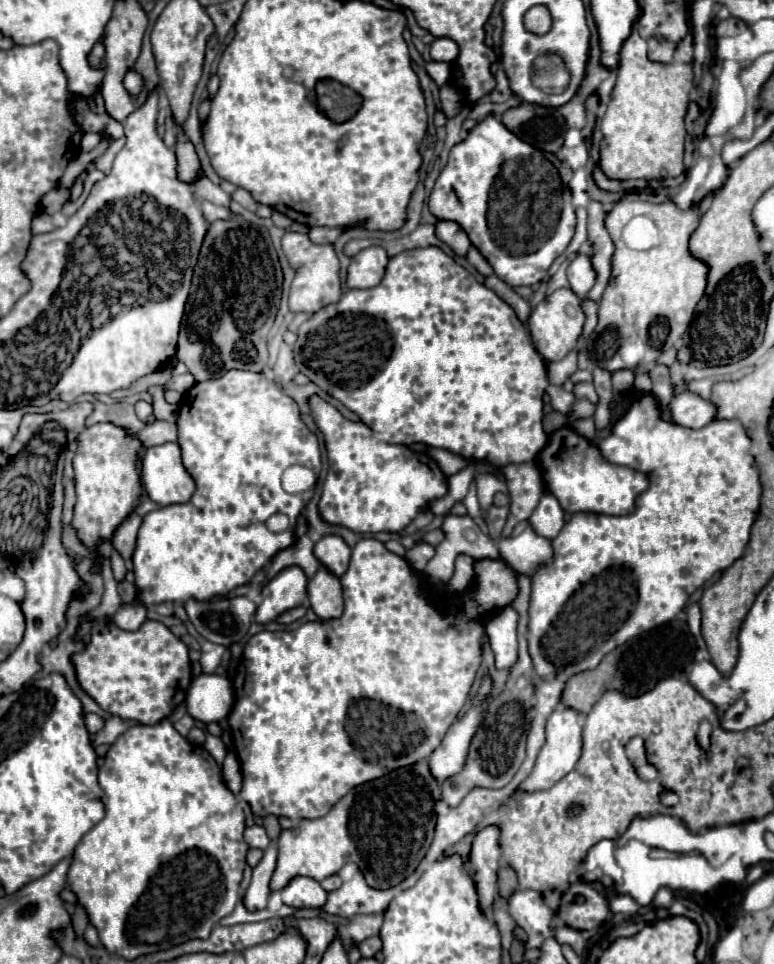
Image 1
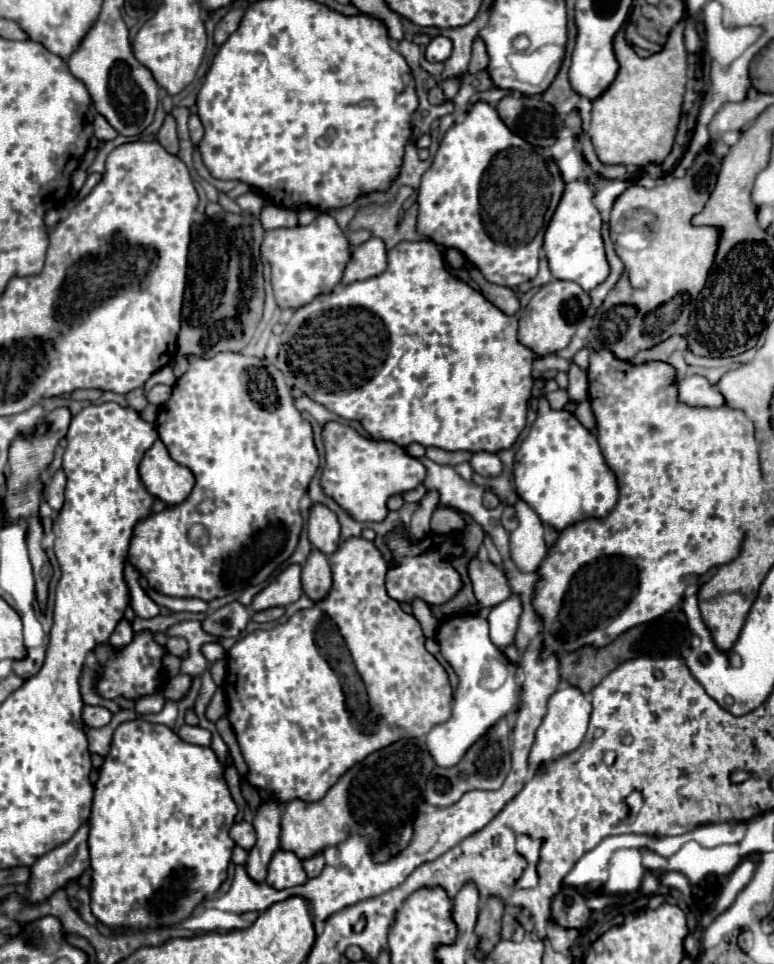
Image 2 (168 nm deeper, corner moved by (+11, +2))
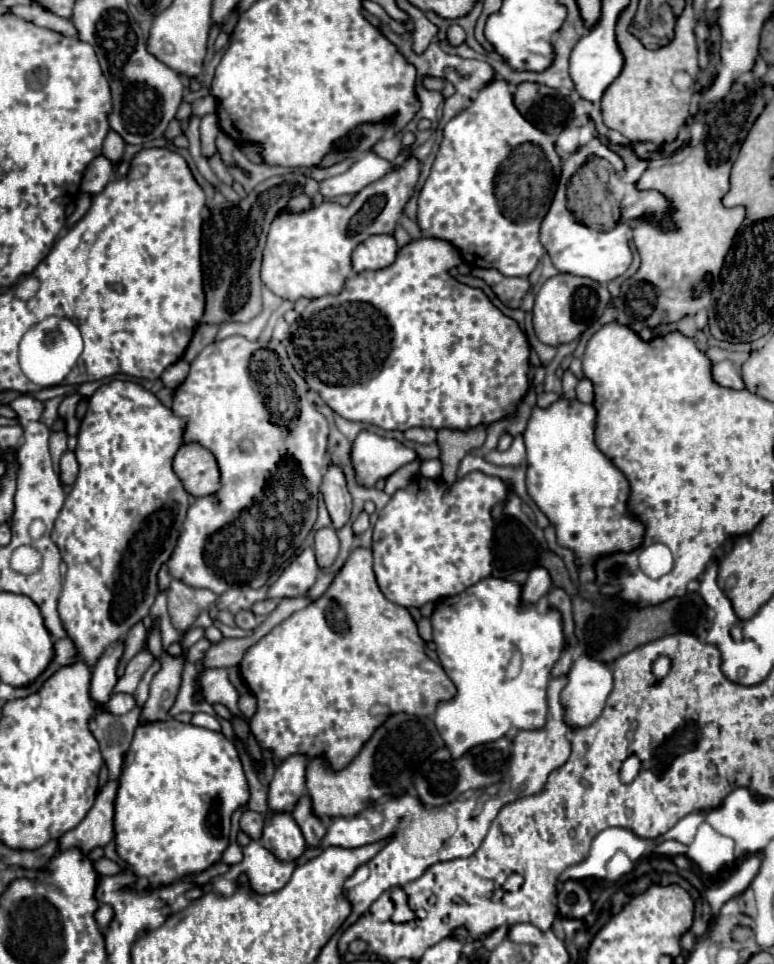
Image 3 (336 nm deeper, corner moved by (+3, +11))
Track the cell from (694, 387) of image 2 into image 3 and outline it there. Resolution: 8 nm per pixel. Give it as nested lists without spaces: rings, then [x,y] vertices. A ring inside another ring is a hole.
[[[729,360],[713,364],[711,374],[713,374],[713,380],[715,380],[719,386],[725,386],[725,388],[731,388],[731,390],[743,390],[743,388],[745,388],[745,386],[743,386],[743,380],[741,380],[741,376],[739,376],[739,370],[737,370]]]

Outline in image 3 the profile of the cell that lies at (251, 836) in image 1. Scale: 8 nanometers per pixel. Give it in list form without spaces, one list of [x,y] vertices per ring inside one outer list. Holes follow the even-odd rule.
[[[247,810],[243,816],[241,816],[241,830],[251,836],[251,838],[261,838],[263,834],[263,826],[265,826],[265,816],[263,814],[257,814],[257,812],[251,812]]]

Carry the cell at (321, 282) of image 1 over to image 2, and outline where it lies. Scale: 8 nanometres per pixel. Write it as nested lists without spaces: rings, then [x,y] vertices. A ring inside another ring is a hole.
[[[321,213],[313,223],[291,229],[267,231],[261,243],[261,257],[271,267],[271,285],[281,309],[299,309],[317,295],[327,295],[341,281],[343,269],[351,259],[351,245],[341,227],[329,213]]]

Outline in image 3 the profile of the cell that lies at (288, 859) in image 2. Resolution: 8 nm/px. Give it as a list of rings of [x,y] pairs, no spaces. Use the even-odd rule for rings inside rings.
[[[269,814],[259,842],[267,850],[273,850],[277,858],[285,858],[285,862],[297,860],[307,848],[305,838],[291,814]]]

